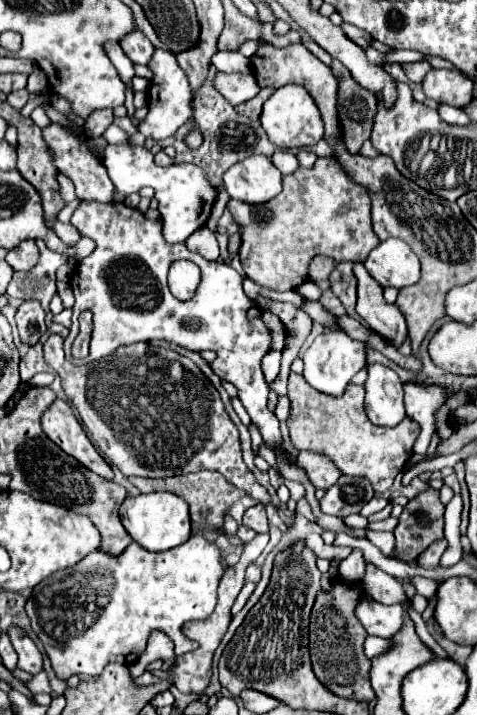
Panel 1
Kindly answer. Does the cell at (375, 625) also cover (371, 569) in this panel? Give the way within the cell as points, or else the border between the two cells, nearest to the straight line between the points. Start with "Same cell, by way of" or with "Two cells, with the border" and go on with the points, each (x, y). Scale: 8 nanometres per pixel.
Two cells, with the border (365, 595), (368, 595), (369, 597), (372, 597), (374, 600), (377, 600), (378, 602), (387, 605), (393, 605), (395, 601), (399, 604), (403, 604)

